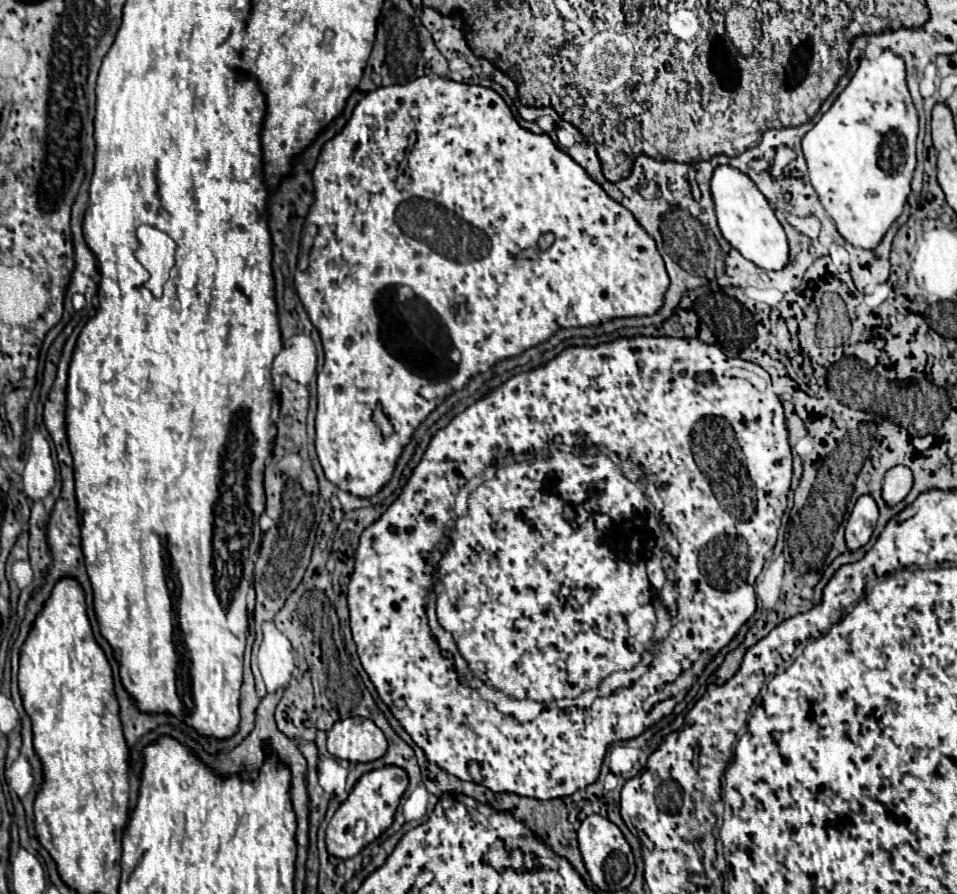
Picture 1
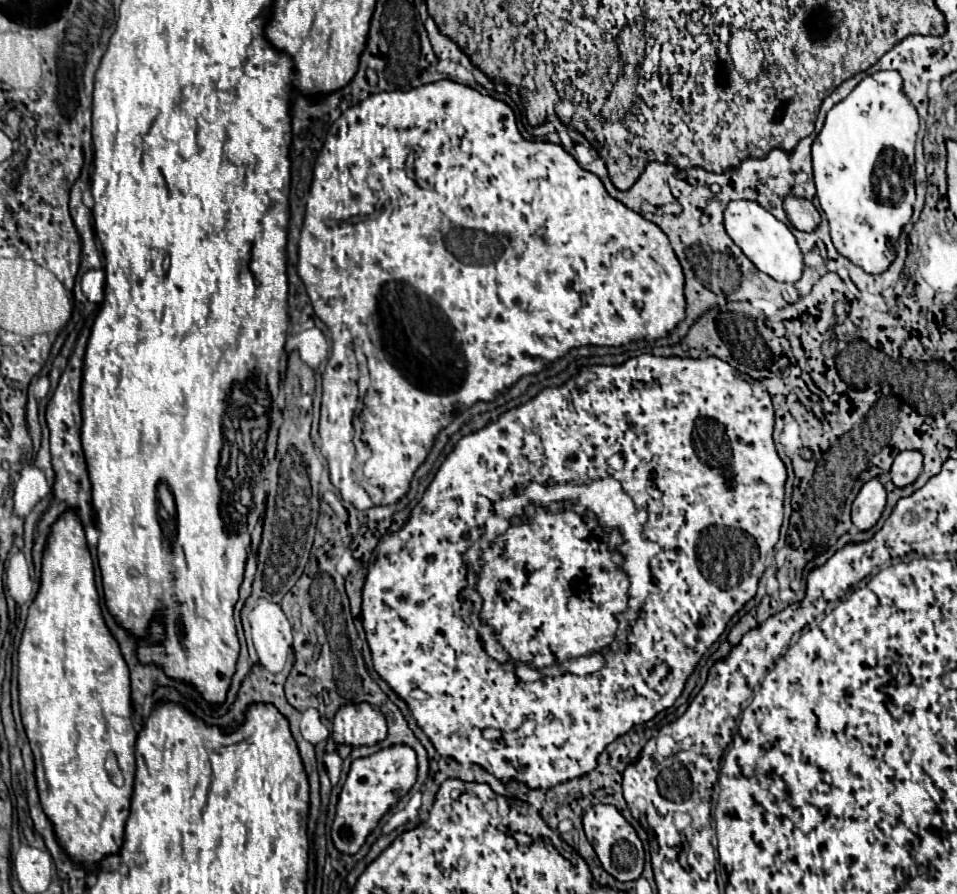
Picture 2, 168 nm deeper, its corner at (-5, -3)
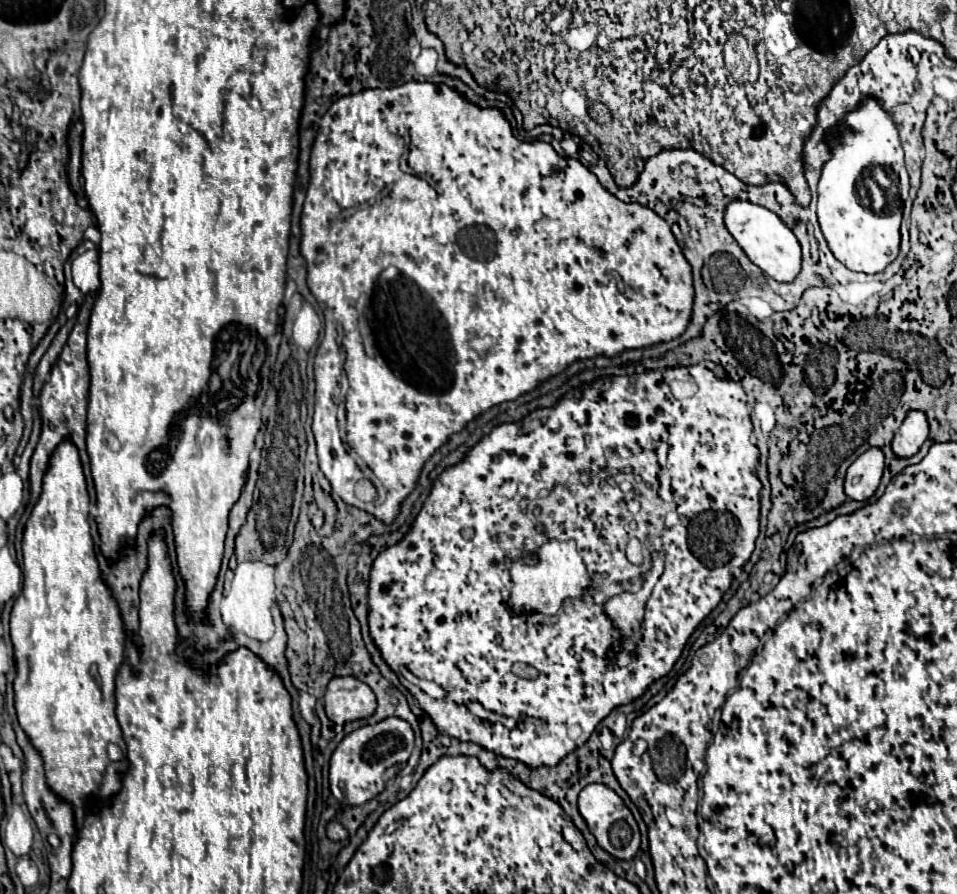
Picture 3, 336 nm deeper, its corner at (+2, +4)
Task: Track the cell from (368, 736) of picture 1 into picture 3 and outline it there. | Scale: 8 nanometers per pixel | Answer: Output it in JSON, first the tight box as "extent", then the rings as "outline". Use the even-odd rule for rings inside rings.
{"extent":[324,675,376,725],"outline":[[[352,675],[332,677],[326,687],[324,707],[330,721],[344,725],[346,721],[370,717],[376,711],[376,695],[364,681]]]}

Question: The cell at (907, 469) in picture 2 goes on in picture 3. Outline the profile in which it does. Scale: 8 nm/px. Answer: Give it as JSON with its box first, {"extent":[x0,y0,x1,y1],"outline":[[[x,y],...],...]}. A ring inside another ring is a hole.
{"extent":[892,411,928,457],"outline":[[[908,411],[900,429],[894,433],[892,449],[898,457],[912,457],[928,439],[928,419],[922,411]]]}

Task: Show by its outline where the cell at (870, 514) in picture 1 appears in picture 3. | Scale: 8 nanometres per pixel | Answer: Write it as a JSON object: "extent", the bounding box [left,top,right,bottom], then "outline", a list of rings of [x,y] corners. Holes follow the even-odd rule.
{"extent":[844,447,884,501],"outline":[[[870,447],[864,455],[856,457],[856,461],[846,471],[844,491],[848,497],[856,501],[864,501],[874,495],[878,489],[880,477],[884,471],[884,453],[880,447]]]}

